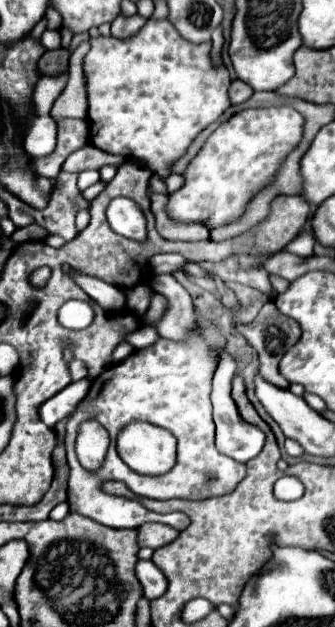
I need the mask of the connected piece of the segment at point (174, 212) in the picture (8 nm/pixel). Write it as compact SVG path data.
M291 106L249 108L223 122L185 170L185 186L169 194L165 212L175 222L197 222L215 230L239 220L253 196L275 180L283 160L297 148L303 134L303 116Z

